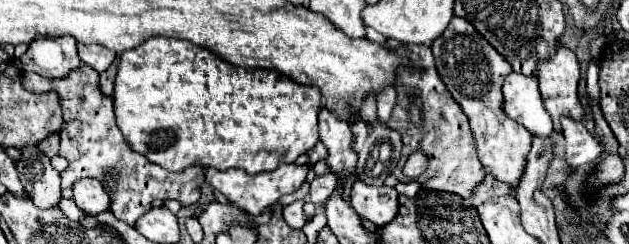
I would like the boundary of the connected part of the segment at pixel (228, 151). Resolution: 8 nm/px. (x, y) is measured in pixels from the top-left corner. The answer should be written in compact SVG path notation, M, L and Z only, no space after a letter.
M162 36L148 38L138 48L122 52L116 82L114 82L114 114L116 114L116 122L118 122L118 128L122 130L124 138L128 140L128 144L132 146L134 152L144 154L150 162L160 164L162 168L166 168L170 172L180 172L188 166L202 166L202 168L212 166L218 170L244 168L248 174L258 174L258 172L270 172L280 164L292 164L300 154L306 154L320 140L318 138L318 110L320 110L320 106L322 106L322 96L316 86L302 86L302 84L294 82L292 78L278 74L276 70L242 68L242 66L234 66L234 64L230 66L226 60L218 58L216 54L212 54L206 48L194 46L192 42L170 40L170 38L162 38Z

